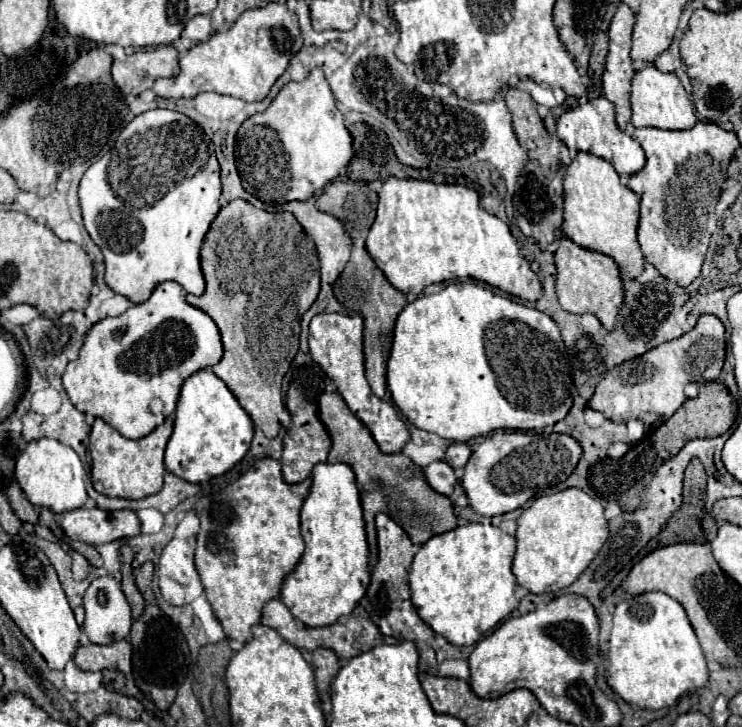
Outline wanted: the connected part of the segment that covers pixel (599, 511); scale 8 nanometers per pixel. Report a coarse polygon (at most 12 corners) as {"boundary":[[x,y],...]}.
{"boundary":[[583,489],[517,519],[513,573],[531,593],[569,587],[609,537]]}

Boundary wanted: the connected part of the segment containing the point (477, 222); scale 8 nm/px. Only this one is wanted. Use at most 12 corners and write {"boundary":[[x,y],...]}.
{"boundary":[[389,177],[367,251],[419,295],[471,277],[543,295],[465,185]]}

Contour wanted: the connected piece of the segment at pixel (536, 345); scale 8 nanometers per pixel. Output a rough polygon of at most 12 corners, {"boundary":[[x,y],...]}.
{"boundary":[[475,283],[409,303],[387,363],[419,429],[545,429],[555,321]]}

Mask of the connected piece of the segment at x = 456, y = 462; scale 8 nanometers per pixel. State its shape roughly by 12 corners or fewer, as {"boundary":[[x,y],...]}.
{"boundary":[[451,443],[445,461],[457,469],[471,457],[467,443]]}

